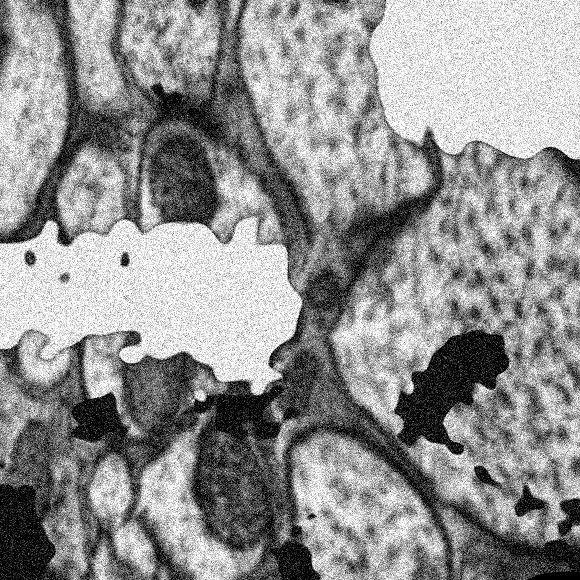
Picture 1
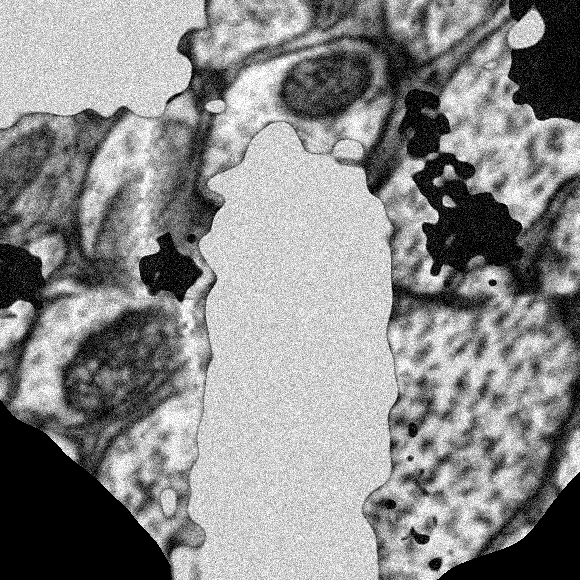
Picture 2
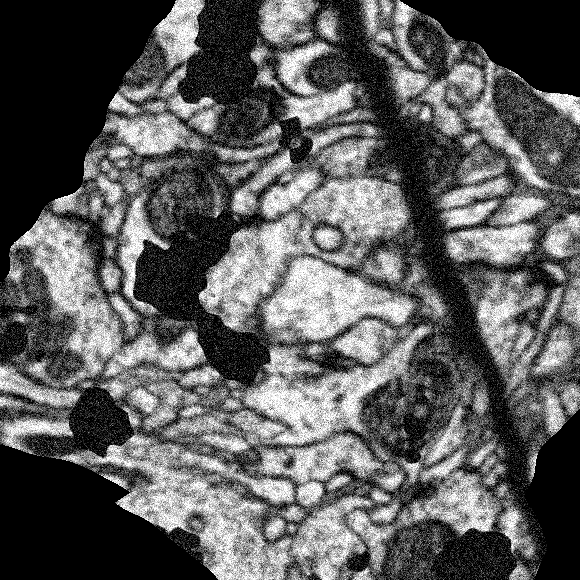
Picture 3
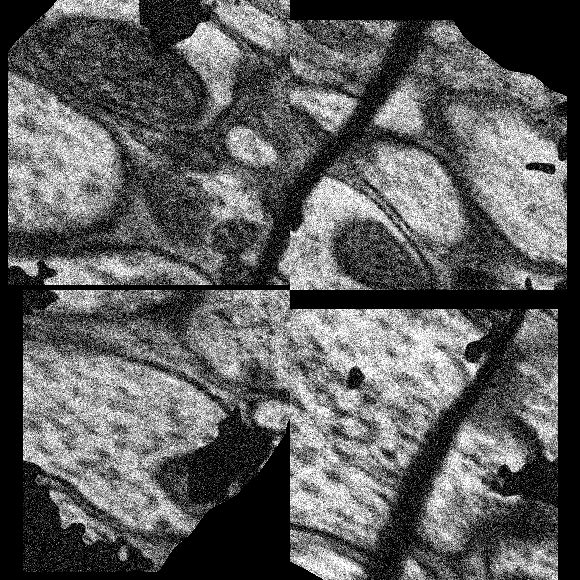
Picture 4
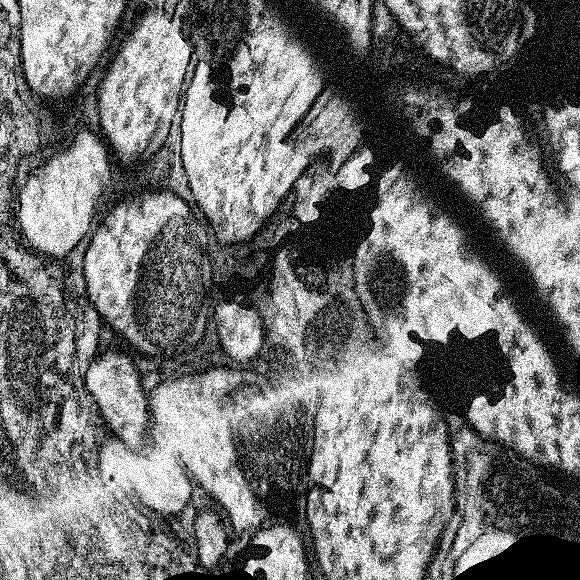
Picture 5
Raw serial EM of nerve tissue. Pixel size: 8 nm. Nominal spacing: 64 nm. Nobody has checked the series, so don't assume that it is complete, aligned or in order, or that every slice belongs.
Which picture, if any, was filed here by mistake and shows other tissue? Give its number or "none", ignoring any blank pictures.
3

